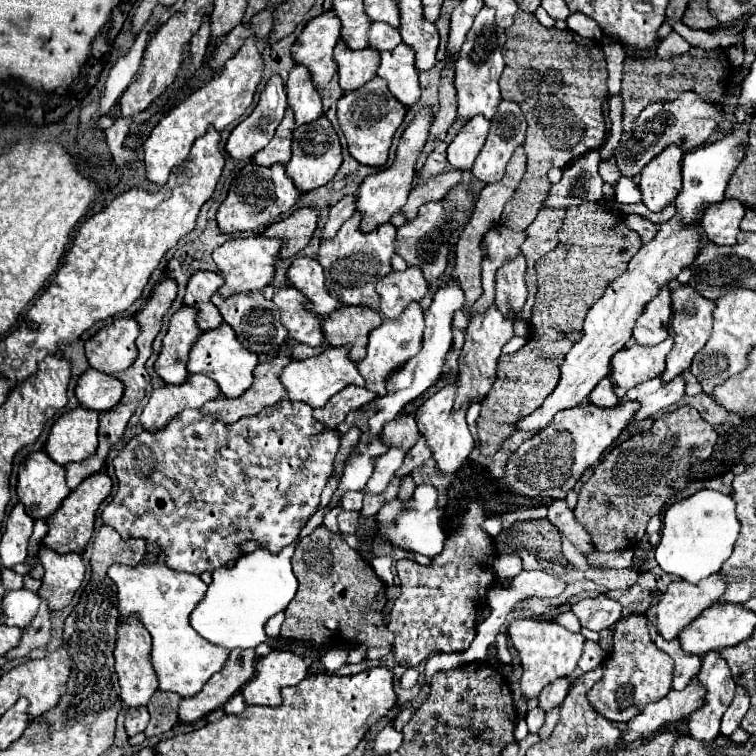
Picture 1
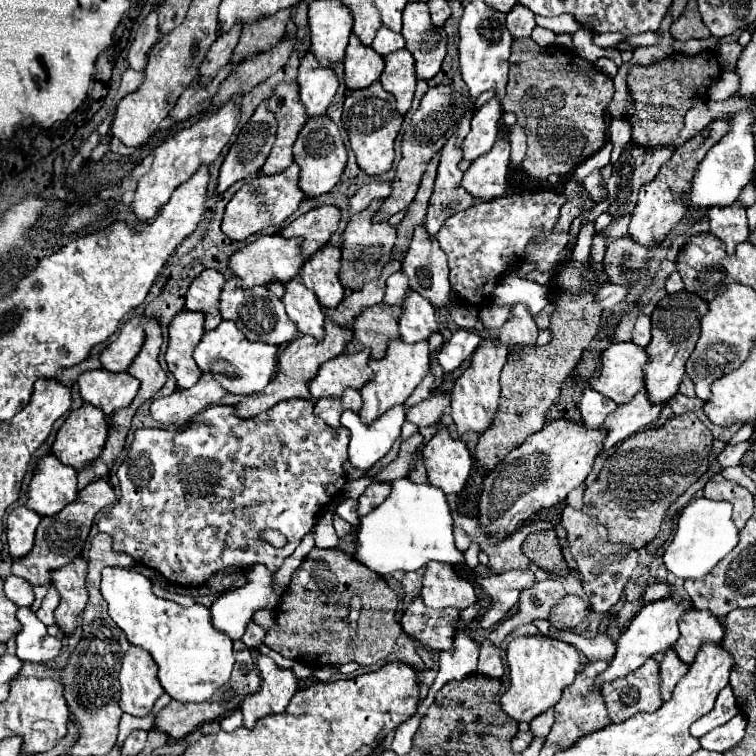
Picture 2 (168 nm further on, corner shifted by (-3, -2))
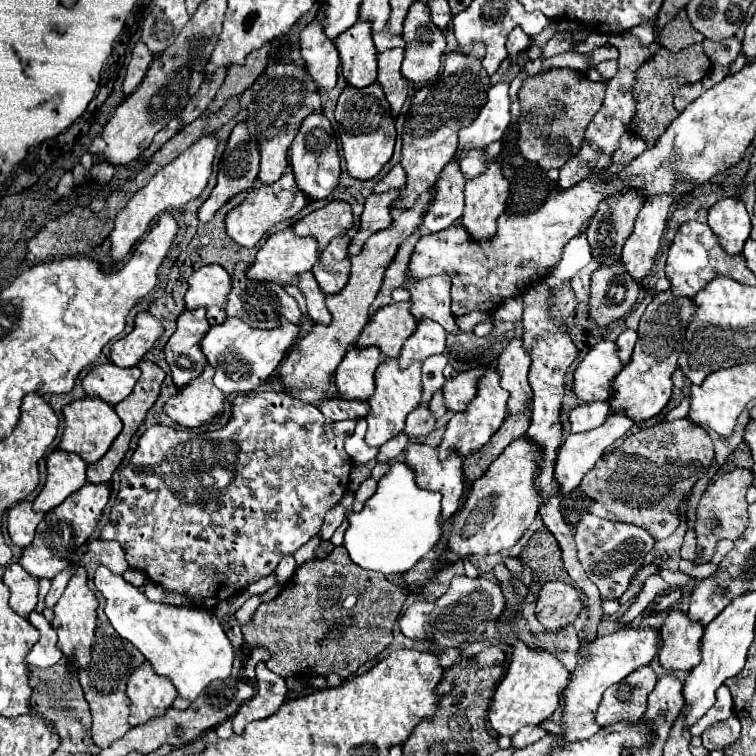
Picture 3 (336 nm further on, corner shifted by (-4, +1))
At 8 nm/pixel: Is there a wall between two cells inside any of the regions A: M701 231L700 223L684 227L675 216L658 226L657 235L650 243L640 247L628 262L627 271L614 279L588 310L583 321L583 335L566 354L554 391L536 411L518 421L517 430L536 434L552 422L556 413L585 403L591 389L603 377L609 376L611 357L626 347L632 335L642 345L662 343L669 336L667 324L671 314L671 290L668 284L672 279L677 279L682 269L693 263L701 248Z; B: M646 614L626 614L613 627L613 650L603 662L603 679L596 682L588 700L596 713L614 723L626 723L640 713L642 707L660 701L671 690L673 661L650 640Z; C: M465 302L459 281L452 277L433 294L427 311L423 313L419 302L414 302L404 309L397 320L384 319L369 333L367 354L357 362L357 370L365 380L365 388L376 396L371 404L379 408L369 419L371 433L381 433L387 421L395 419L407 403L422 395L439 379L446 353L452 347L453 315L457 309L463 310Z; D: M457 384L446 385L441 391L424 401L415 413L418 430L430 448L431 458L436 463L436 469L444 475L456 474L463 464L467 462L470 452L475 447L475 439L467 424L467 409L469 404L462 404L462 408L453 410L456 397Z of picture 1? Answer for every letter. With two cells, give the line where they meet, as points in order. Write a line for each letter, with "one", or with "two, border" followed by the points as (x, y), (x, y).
A: two, border (667, 286), (654, 296), (637, 316), (632, 327), (633, 334)
B: one
C: two, border (423, 313), (424, 328), (419, 350), (387, 379), (387, 392), (382, 396), (376, 396)
D: one

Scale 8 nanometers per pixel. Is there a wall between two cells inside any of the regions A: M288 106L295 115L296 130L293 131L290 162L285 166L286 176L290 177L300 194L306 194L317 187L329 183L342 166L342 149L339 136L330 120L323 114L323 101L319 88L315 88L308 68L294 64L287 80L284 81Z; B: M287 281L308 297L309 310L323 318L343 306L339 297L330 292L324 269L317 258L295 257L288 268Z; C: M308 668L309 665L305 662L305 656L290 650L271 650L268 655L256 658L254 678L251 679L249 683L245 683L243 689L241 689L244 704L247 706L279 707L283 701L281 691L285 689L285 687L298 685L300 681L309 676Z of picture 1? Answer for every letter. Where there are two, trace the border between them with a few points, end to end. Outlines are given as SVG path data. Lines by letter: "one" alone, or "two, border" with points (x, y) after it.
A: two, border (323, 114), (315, 120), (296, 126)
B: one
C: one

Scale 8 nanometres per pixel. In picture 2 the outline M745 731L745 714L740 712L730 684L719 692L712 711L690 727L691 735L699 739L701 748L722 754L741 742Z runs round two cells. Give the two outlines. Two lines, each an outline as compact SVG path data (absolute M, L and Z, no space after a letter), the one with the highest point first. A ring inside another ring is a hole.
M728 684L719 692L712 711L707 713L707 715L703 715L703 717L691 725L691 735L701 739L703 735L710 733L713 729L733 719L737 713L740 713L737 706L737 698L734 695L733 687L730 687L730 684Z
M742 712L737 713L733 719L720 725L699 739L701 748L722 753L741 742L746 731L746 718Z

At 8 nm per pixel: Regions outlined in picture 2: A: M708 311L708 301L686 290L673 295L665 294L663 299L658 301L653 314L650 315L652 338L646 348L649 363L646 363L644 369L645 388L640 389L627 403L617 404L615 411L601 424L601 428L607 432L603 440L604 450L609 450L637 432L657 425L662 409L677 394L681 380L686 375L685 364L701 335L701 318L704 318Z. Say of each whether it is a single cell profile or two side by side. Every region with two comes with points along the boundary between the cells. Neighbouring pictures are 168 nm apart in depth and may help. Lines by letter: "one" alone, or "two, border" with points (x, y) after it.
A: two, border (645, 387), (648, 398), (651, 401), (656, 403), (666, 402)

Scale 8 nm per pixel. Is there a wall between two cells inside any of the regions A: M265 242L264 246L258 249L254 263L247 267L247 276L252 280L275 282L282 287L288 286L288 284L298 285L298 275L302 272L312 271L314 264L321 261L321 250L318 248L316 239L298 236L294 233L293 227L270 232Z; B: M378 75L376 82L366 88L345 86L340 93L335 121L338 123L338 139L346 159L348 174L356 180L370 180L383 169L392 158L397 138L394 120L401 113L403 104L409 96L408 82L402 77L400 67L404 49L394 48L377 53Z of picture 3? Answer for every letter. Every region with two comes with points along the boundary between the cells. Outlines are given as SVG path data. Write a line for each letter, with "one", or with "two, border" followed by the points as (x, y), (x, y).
A: one
B: two, border (377, 81), (389, 104), (390, 112), (395, 118)

